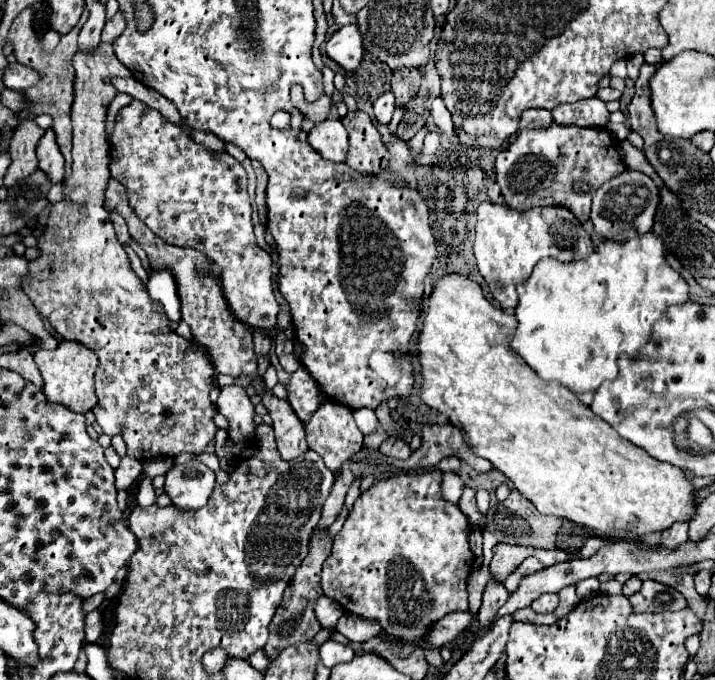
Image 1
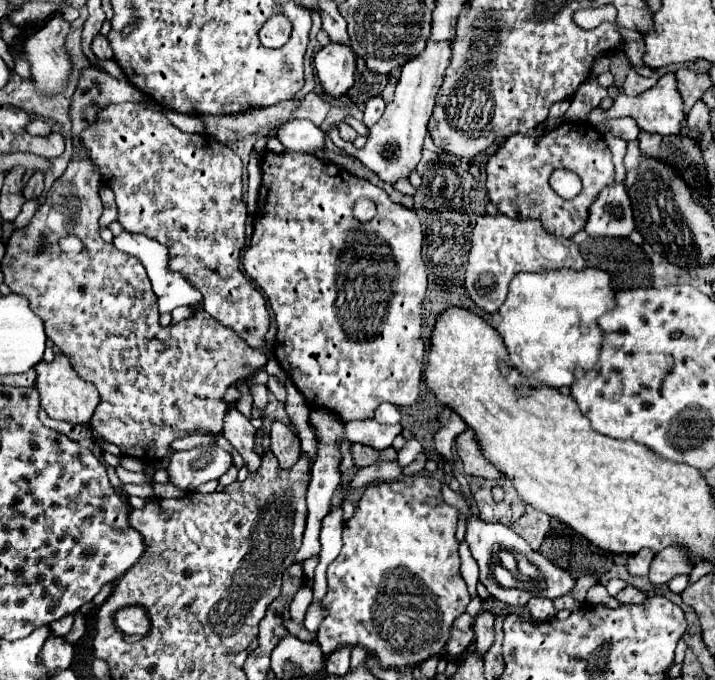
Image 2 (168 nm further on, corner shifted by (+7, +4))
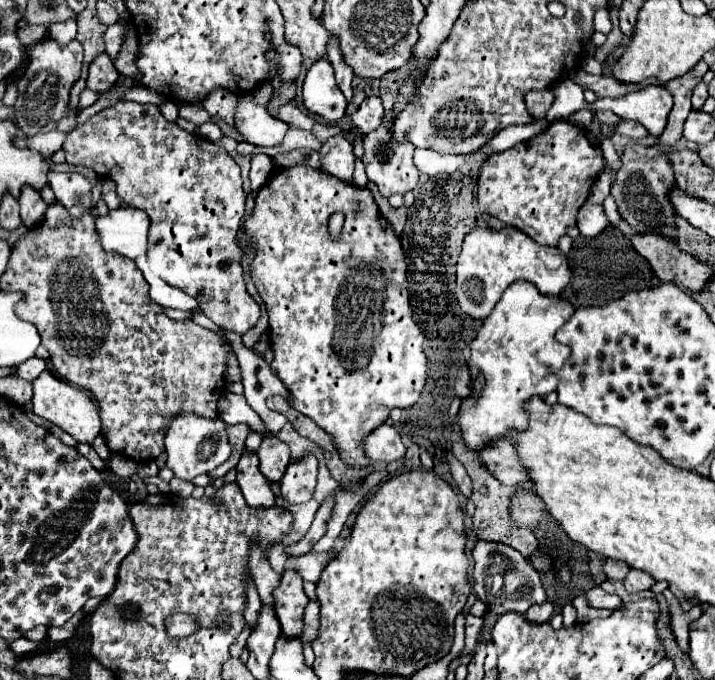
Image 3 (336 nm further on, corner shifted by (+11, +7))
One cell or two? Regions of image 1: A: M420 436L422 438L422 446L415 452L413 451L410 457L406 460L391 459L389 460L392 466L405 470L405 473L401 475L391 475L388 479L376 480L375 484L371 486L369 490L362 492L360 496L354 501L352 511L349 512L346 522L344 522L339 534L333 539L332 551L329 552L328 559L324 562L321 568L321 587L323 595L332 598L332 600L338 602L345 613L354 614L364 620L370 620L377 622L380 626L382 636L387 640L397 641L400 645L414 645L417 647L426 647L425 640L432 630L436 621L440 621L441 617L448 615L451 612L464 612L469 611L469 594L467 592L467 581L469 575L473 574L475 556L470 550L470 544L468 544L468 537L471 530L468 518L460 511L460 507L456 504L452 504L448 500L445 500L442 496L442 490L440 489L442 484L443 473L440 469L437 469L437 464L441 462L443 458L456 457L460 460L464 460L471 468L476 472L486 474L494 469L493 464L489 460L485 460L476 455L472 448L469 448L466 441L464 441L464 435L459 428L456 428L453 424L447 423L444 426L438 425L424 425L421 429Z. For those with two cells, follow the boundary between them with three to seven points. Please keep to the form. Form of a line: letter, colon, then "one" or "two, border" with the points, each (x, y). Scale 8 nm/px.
A: two, border (435, 468), (420, 470), (405, 472)

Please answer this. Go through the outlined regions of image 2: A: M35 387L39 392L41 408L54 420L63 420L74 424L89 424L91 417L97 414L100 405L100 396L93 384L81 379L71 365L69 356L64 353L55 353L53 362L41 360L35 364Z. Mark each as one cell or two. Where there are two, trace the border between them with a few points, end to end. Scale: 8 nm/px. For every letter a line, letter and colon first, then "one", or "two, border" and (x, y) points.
A: one

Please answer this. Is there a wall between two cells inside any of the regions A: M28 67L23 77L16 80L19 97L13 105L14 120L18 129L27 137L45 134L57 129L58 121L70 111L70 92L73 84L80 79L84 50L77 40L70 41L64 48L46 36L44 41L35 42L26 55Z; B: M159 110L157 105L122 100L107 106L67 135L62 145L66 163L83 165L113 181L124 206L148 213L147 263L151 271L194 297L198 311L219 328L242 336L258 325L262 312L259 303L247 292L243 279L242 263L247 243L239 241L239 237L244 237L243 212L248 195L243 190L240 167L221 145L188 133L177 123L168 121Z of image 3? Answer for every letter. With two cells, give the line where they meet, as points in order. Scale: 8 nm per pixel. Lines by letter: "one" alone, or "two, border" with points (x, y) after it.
A: one
B: one

